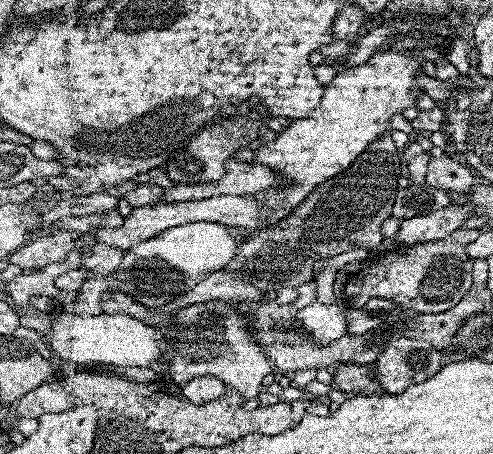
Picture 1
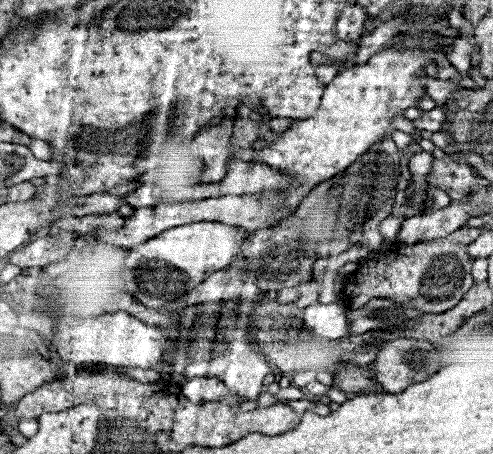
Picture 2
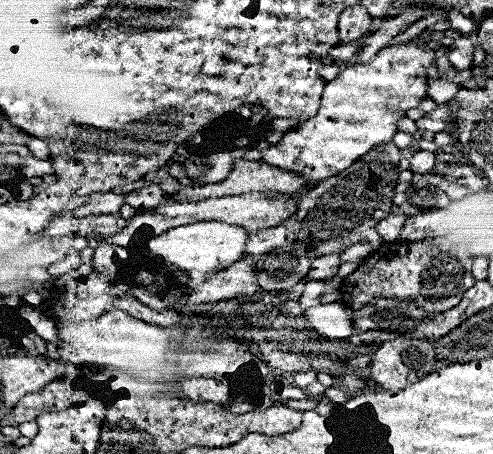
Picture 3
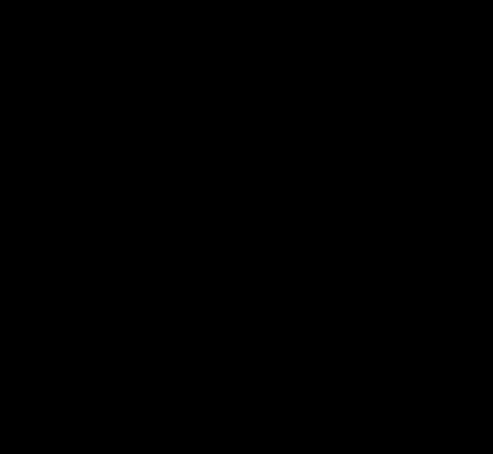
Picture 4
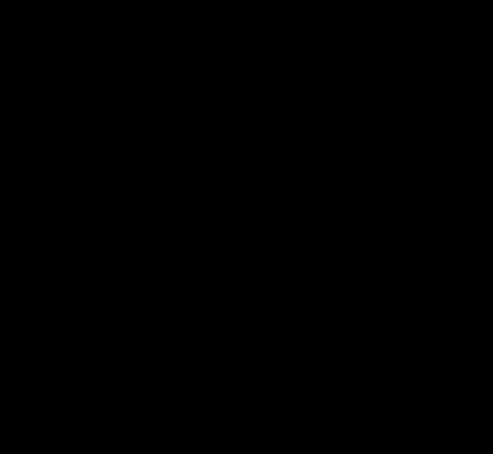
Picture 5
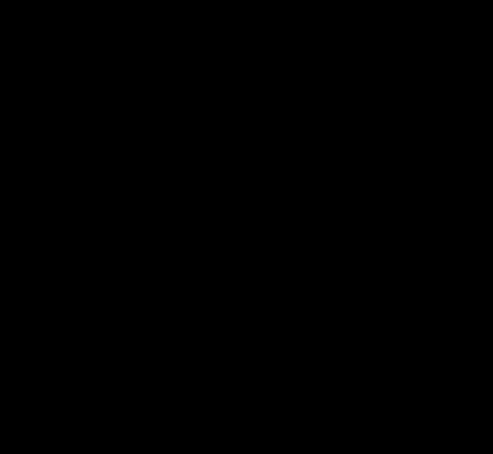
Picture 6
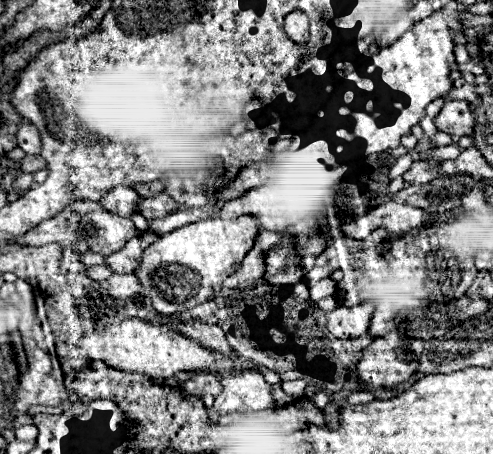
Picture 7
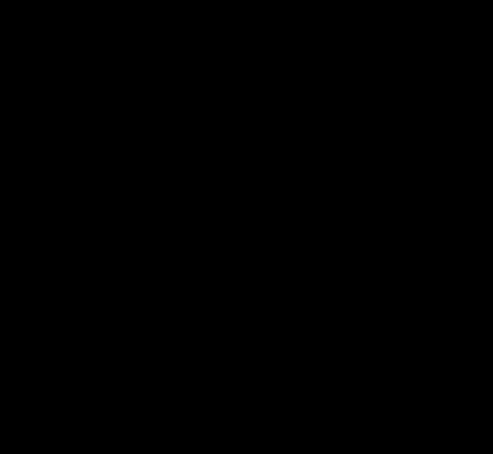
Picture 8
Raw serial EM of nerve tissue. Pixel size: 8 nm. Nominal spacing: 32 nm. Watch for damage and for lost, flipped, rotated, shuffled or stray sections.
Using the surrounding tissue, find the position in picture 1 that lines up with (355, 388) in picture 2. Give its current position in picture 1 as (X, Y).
(355, 388)

